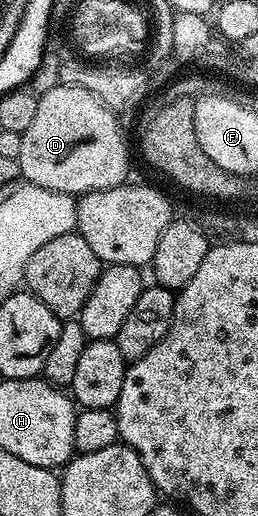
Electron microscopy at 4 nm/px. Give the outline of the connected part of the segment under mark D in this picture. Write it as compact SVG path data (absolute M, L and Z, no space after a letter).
M58 84L40 96L34 121L22 132L21 176L42 189L73 197L121 186L129 178L128 147L116 119L85 87Z

